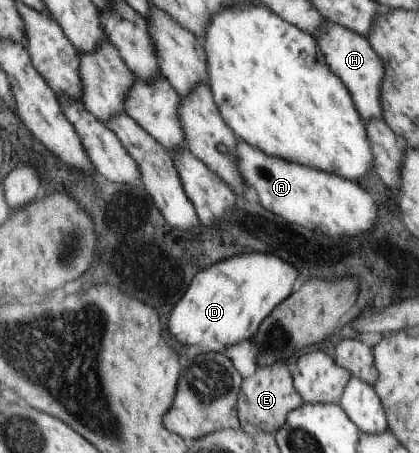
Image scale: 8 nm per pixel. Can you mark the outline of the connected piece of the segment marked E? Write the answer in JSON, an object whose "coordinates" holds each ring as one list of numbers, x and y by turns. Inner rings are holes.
{"coordinates":[[284,362,271,366,260,366,256,375,243,380,241,394,239,395,239,418,241,427,250,435,261,432,276,433,286,425,290,413,305,404,303,395,296,389,293,373]]}

